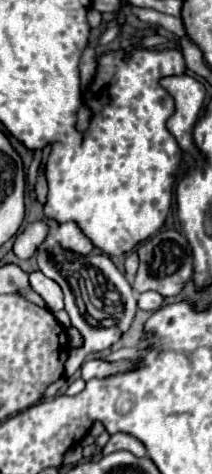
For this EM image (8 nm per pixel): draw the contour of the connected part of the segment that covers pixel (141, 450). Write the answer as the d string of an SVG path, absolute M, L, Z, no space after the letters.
M113 434L111 440L103 448L103 454L111 454L111 452L117 452L117 450L127 450L135 456L147 456L145 446L131 434Z

